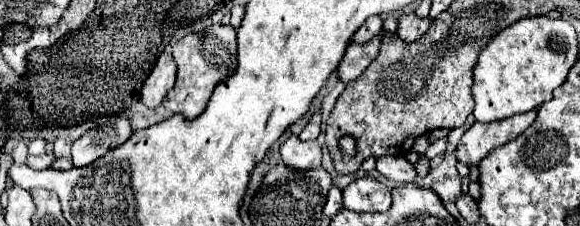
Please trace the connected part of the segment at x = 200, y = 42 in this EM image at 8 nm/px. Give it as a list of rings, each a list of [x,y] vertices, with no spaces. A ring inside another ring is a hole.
[[[212,25],[200,33],[190,33],[174,45],[172,55],[178,63],[178,77],[162,105],[172,113],[182,113],[186,119],[198,117],[204,111],[214,85],[236,69],[236,31],[232,25]]]

